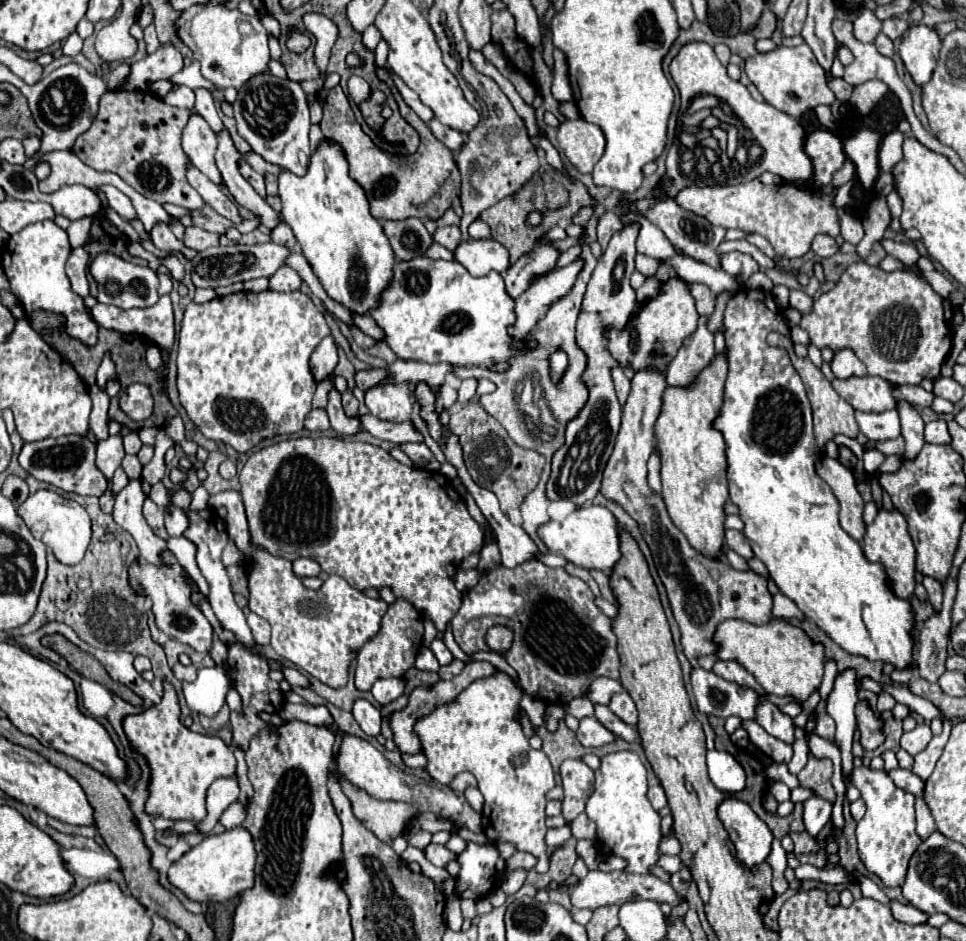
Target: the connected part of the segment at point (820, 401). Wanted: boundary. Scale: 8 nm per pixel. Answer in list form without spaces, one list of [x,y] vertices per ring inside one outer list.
[[[770,333],[768,335],[768,345],[772,347],[784,347],[792,359],[792,365],[796,367],[796,371],[800,373],[804,385],[806,385],[806,393],[808,393],[808,399],[812,403],[812,415],[814,415],[814,437],[816,437],[816,449],[820,453],[824,453],[824,447],[830,439],[834,439],[834,435],[842,433],[846,437],[856,437],[858,435],[858,423],[854,419],[854,411],[852,407],[848,407],[848,403],[844,403],[844,399],[840,399],[840,395],[836,395],[836,391],[832,389],[832,385],[826,381],[826,377],[822,375],[822,371],[818,367],[812,365],[812,361],[806,357],[806,359],[800,359],[794,355],[794,343],[780,335],[780,333]]]

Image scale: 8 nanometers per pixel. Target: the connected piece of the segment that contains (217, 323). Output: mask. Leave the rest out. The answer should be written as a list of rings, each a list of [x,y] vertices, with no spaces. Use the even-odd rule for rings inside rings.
[[[300,291],[278,293],[232,293],[214,297],[208,303],[190,303],[184,311],[182,329],[178,335],[178,393],[192,423],[212,441],[222,441],[238,453],[246,453],[264,439],[274,435],[298,433],[304,427],[304,417],[312,409],[316,381],[310,373],[310,355],[320,339],[330,335],[322,313],[314,307],[308,295]]]

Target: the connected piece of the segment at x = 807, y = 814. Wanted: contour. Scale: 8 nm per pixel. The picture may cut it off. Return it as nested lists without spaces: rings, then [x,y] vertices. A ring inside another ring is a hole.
[[[810,797],[804,801],[804,825],[812,837],[816,837],[824,829],[824,825],[830,821],[830,815],[832,805],[826,799]]]

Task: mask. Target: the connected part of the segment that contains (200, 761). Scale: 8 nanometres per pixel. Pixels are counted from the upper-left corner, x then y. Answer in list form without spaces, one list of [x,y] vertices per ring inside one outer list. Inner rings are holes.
[[[164,683],[160,705],[124,719],[124,731],[132,747],[140,751],[152,767],[150,797],[146,801],[146,813],[150,815],[202,821],[206,817],[206,791],[212,781],[236,775],[236,757],[220,737],[200,735],[182,725],[178,697],[170,683]]]

